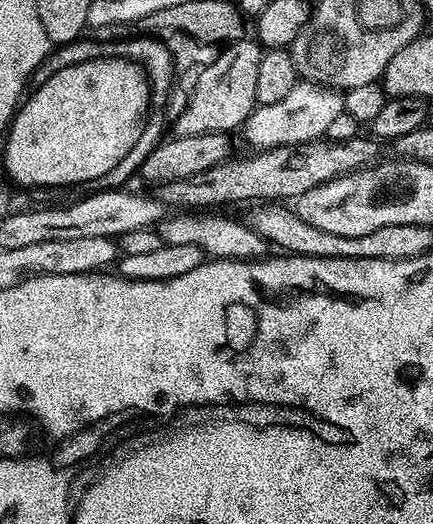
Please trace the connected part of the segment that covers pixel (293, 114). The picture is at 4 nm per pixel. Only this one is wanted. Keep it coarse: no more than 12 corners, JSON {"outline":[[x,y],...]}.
{"outline":[[305,79],[255,108],[246,141],[263,151],[325,138],[343,94]]}

